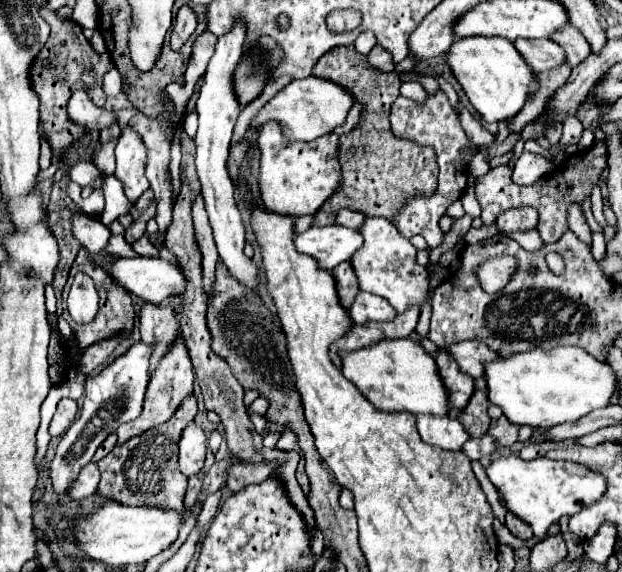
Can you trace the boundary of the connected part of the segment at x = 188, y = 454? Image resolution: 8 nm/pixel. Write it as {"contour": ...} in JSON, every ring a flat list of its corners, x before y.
{"contour":[[190,422,182,432,180,440,180,472,186,476,194,476,204,468,206,460,206,434,200,426]]}

